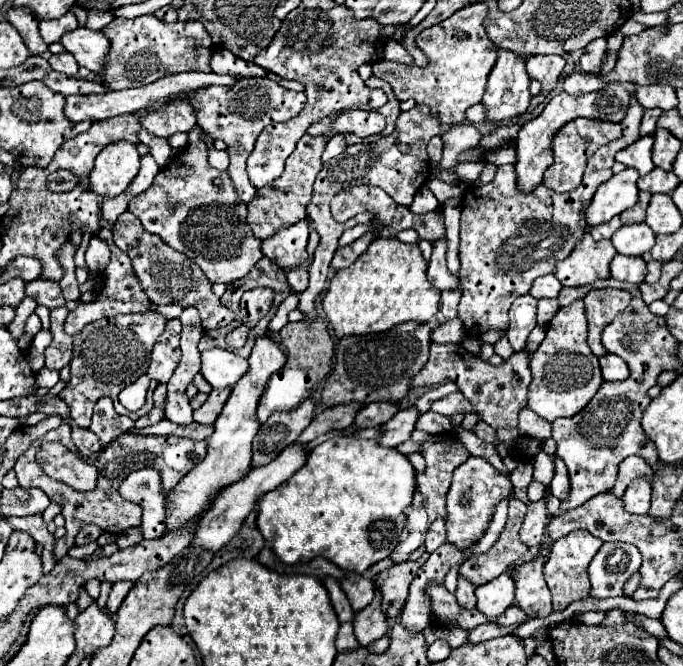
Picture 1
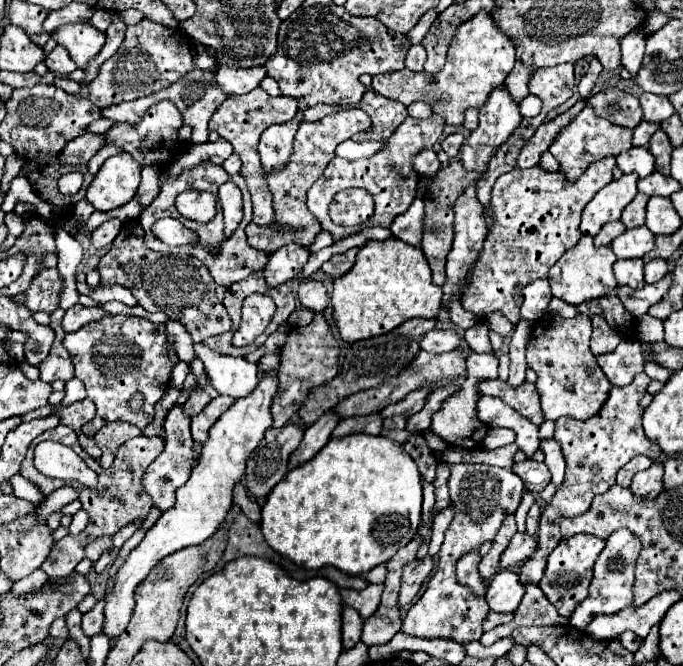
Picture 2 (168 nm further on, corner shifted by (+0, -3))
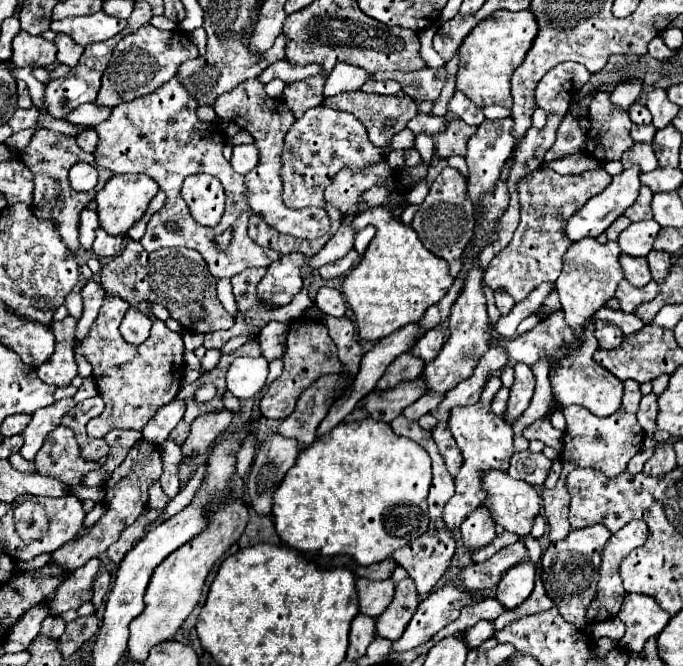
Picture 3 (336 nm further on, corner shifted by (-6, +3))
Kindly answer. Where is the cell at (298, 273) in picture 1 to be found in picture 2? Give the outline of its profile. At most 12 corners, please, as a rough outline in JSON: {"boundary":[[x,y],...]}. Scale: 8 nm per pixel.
{"boundary":[[302,280],[298,300],[312,312],[330,304],[324,284]]}

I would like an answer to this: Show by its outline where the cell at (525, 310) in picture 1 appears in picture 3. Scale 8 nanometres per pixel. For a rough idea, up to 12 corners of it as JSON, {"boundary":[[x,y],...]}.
{"boundary":[[516,364],[510,388],[508,424],[518,420],[534,394],[530,366]]}

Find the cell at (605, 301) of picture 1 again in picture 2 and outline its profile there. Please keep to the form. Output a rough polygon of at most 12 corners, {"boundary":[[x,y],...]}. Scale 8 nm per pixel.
{"boundary":[[602,314],[592,316],[590,350],[614,350],[622,340]]}

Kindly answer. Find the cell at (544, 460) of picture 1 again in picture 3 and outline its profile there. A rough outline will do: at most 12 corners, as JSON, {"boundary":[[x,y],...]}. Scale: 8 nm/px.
{"boundary":[[544,454],[512,456],[508,474],[532,486],[544,484],[552,466]]}

